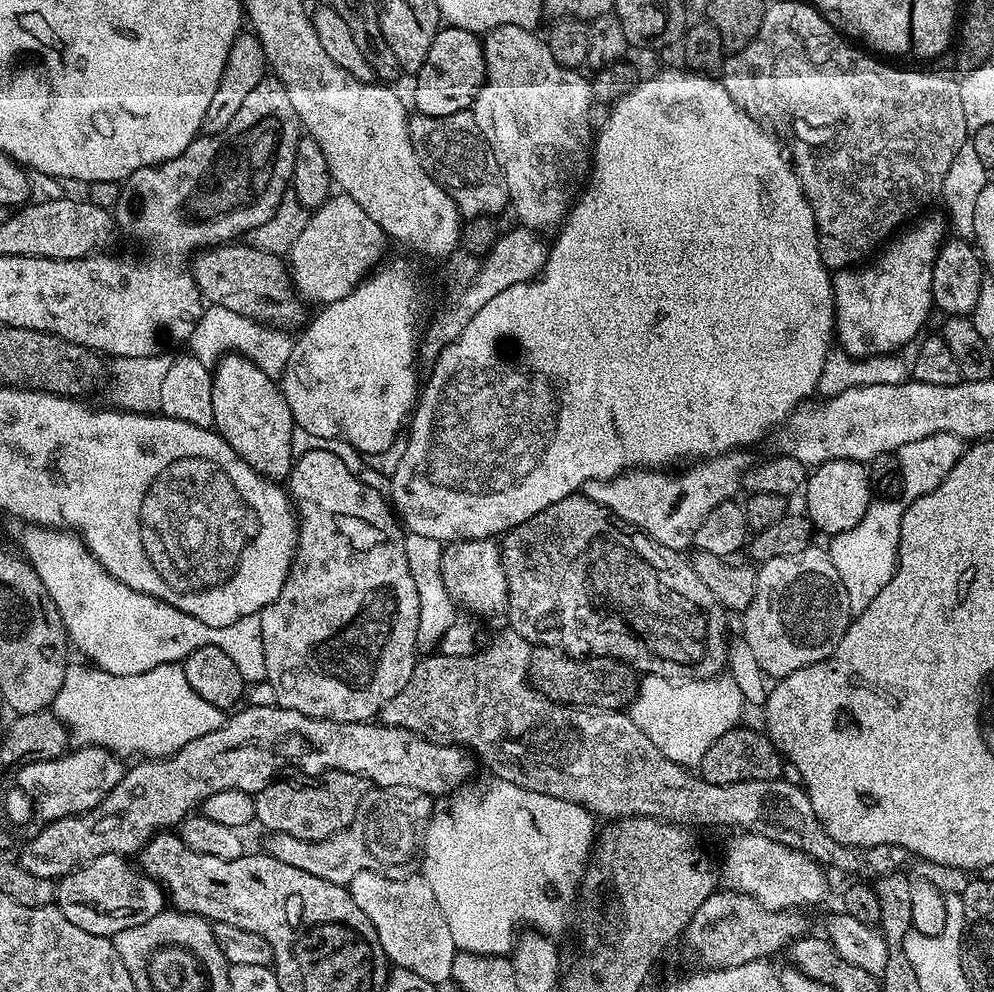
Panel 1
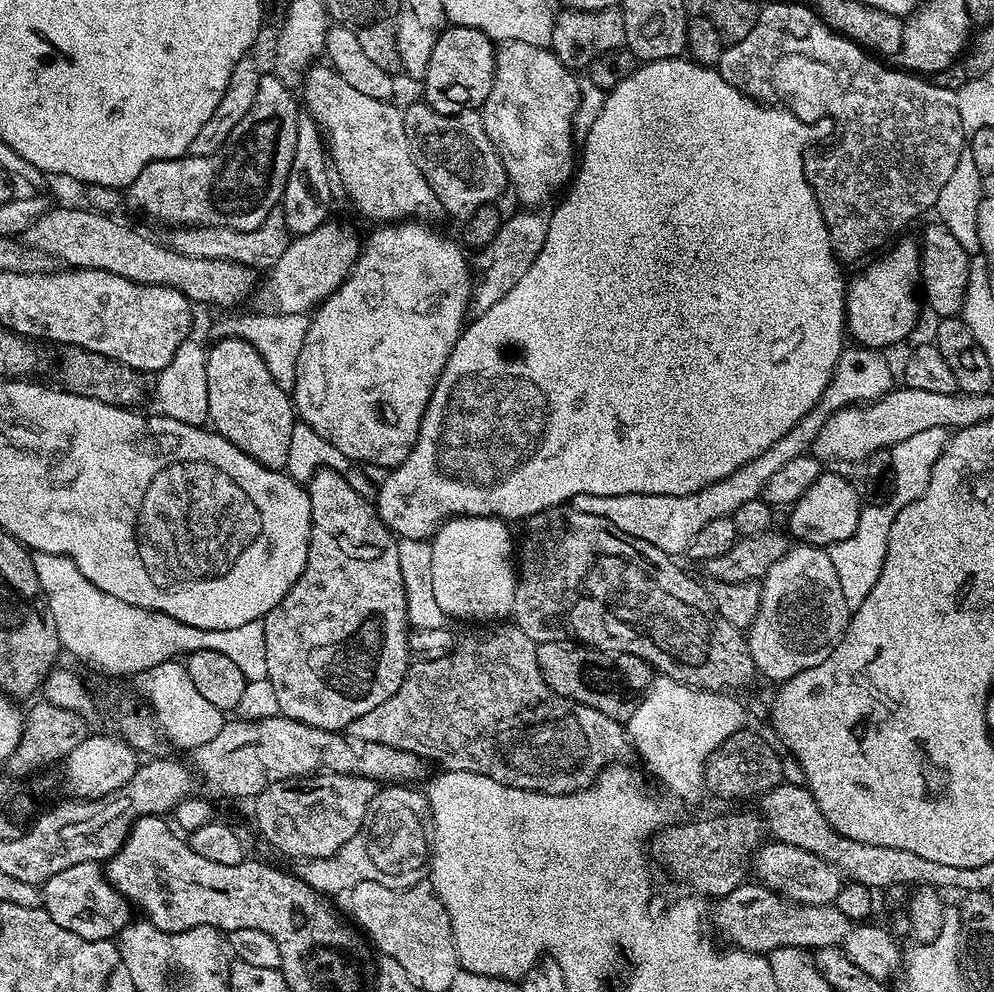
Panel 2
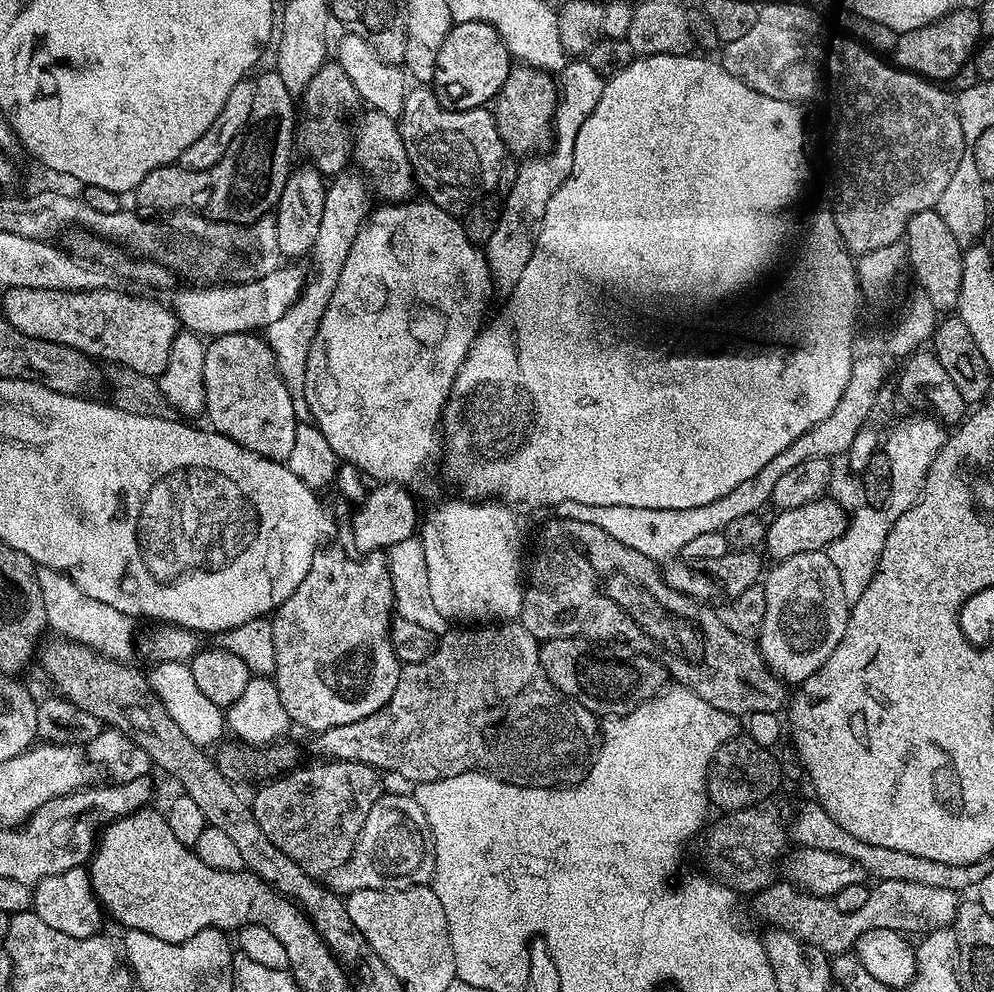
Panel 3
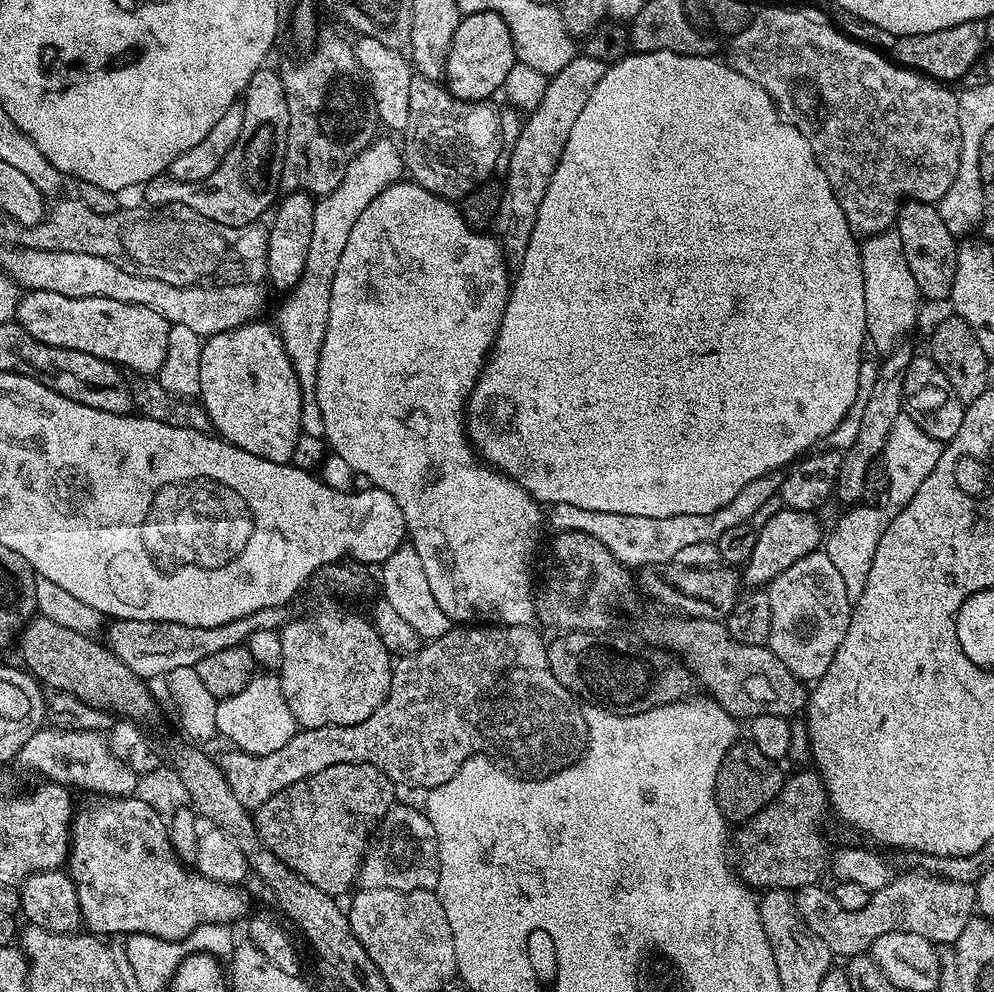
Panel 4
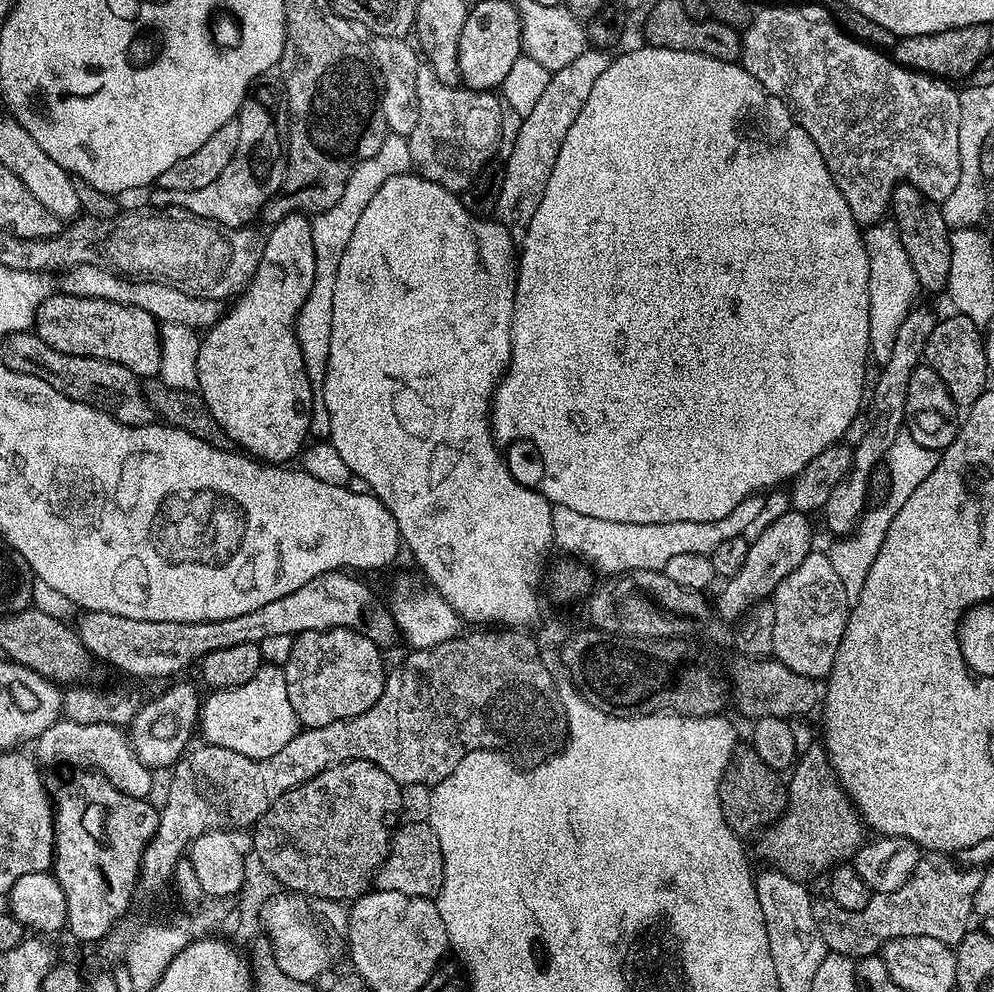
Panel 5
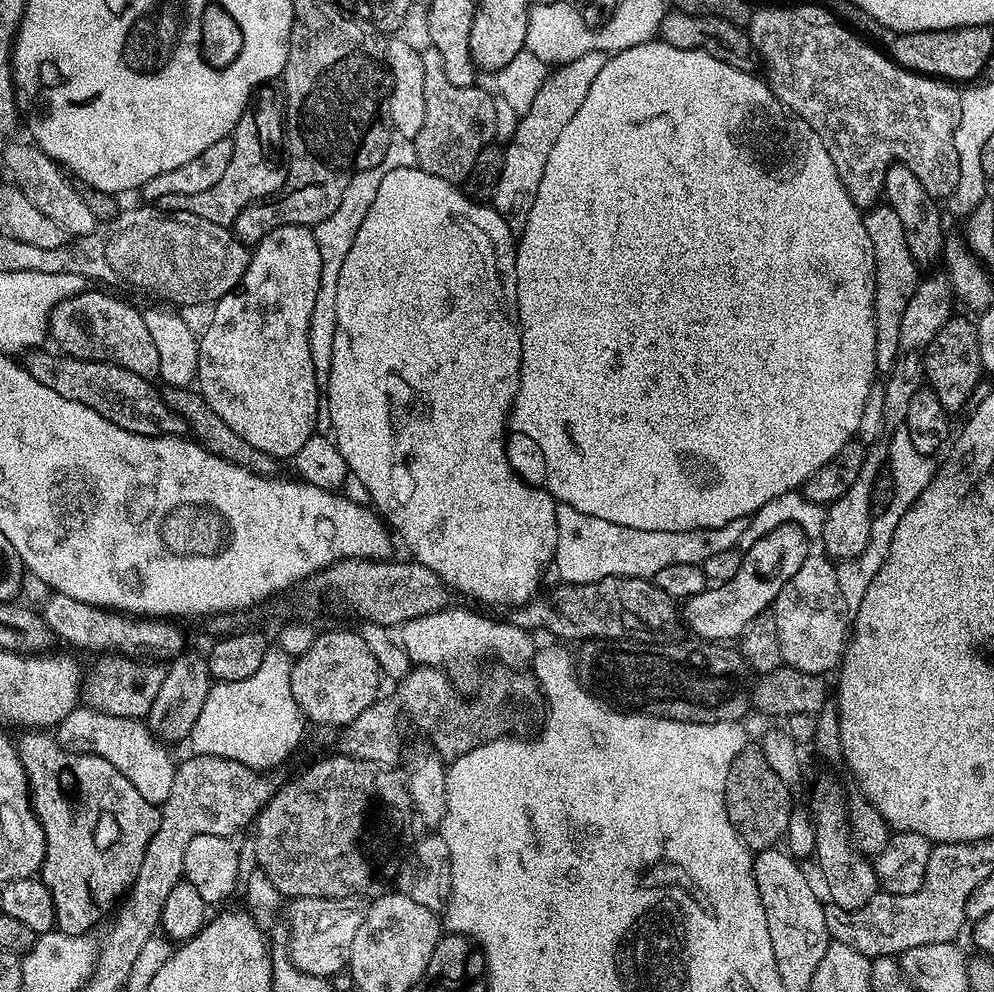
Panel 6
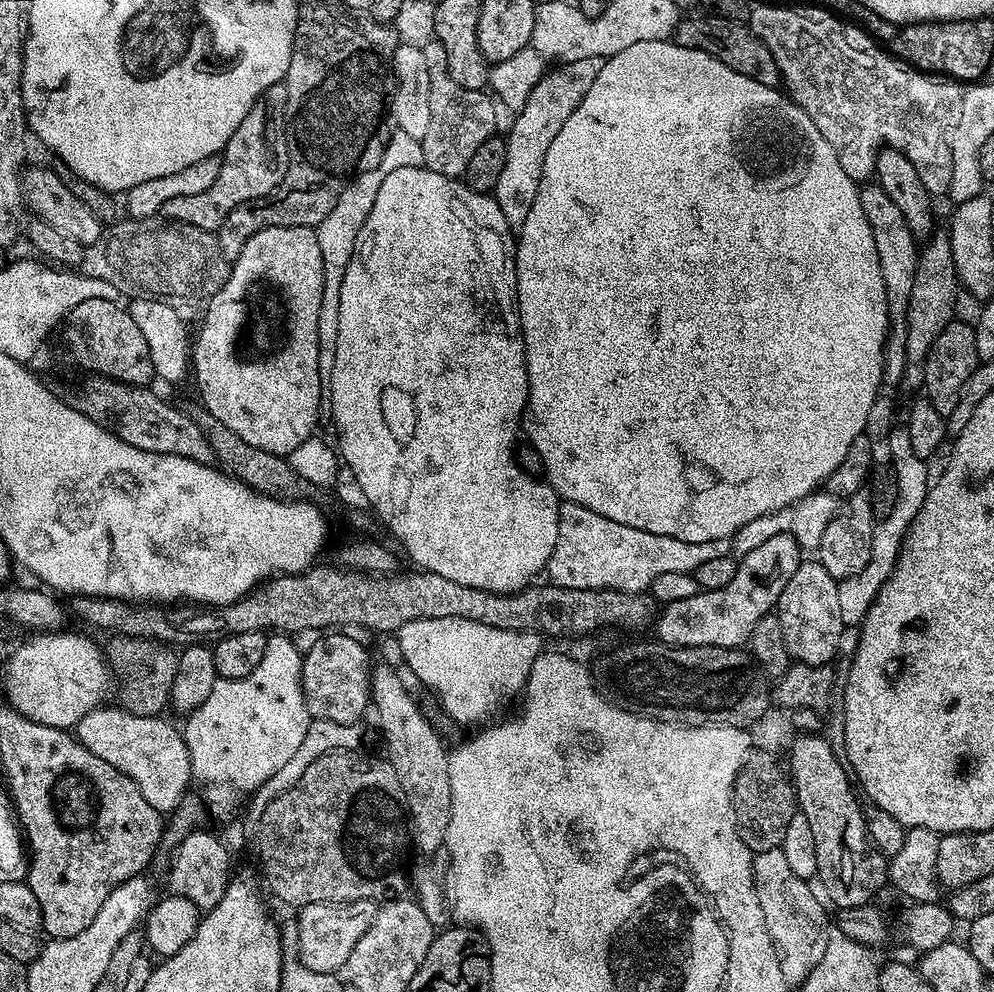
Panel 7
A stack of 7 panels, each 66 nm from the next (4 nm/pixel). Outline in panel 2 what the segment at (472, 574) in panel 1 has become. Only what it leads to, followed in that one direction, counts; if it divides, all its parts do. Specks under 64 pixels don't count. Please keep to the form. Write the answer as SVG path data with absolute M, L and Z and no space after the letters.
M454 516L436 529L430 540L430 578L434 582L434 599L445 617L469 616L480 620L476 622L500 622L511 617L518 572L514 567L514 540L512 544L508 528L505 521L494 516Z

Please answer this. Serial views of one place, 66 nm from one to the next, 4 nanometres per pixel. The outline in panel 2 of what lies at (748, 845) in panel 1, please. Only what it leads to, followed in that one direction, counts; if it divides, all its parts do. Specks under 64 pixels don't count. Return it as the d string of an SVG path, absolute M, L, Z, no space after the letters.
M764 842L756 849L754 876L759 883L773 892L779 892L795 904L810 906L835 905L842 883L840 871L830 862L818 858L818 854L810 854L810 850L798 850L798 846L779 842Z

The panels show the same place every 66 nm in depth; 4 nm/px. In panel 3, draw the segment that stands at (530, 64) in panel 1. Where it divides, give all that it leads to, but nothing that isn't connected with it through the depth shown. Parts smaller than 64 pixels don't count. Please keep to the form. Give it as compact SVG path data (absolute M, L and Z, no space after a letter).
M516 66L511 69L502 86L502 90L496 95L494 101L494 115L496 117L496 128L504 139L504 147L509 153L524 152L520 154L532 154L537 151L540 143L547 141L550 136L552 118L556 114L558 103L558 84L549 73L542 68L531 66Z

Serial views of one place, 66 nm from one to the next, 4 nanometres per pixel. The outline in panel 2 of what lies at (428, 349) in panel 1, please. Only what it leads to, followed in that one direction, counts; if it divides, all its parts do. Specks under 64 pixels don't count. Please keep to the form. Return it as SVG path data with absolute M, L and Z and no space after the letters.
M520 210L512 217L505 219L500 225L498 234L494 234L494 242L479 249L477 260L474 260L474 272L478 279L474 284L472 303L473 313L479 314L490 310L494 302L499 302L513 286L530 270L534 258L538 258L538 250L542 250L542 242L546 242L548 233L547 219L536 210Z

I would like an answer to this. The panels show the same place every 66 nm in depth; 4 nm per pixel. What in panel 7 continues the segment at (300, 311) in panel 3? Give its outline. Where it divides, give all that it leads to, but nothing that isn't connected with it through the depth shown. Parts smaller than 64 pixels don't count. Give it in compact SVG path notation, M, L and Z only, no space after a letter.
M399 130L393 131L388 148L384 152L382 162L374 166L374 170L361 172L342 190L334 210L322 218L314 231L318 238L318 250L322 250L322 266L324 267L324 289L322 290L322 310L318 314L318 368L320 370L321 389L327 390L330 378L334 374L334 350L338 350L338 294L342 290L342 278L346 274L346 266L350 266L350 258L356 252L358 234L370 218L370 210L374 206L374 198L378 194L378 186L382 186L382 178L399 168L423 168L424 155L420 141L410 138L410 134Z

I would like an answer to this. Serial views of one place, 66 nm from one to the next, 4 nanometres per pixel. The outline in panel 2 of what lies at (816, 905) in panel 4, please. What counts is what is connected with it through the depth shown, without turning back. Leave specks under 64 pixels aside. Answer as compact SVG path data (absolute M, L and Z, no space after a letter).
M745 882L730 890L730 894L719 897L715 901L716 909L711 909L710 920L716 923L720 936L725 940L725 945L733 948L741 948L744 952L758 952L767 954L779 948L835 948L843 945L846 934L854 927L853 921L846 918L835 906L823 904L822 906L810 906L809 904L795 904L779 892L773 892L759 882Z

